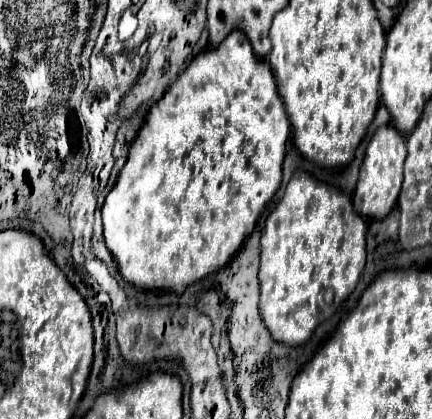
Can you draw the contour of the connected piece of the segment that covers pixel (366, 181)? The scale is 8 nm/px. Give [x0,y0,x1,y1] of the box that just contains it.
[353,126,407,220]

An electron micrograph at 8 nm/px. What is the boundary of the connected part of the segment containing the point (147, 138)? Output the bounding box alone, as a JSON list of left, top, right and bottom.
[103,30,291,294]

